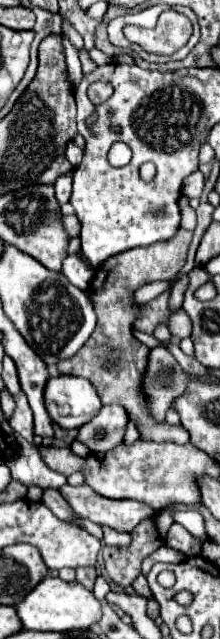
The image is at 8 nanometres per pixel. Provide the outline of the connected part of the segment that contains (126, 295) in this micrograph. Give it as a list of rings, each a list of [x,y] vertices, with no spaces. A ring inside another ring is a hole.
[[[179,229],[177,235],[169,241],[157,241],[147,247],[129,249],[101,263],[95,269],[95,277],[91,279],[89,287],[85,289],[85,295],[93,301],[97,313],[95,331],[71,359],[61,361],[57,365],[61,375],[77,375],[89,379],[97,389],[97,395],[101,397],[103,405],[117,403],[125,407],[127,415],[137,425],[141,439],[145,441],[189,443],[189,433],[185,433],[183,427],[173,427],[167,421],[161,421],[161,425],[157,425],[157,421],[149,417],[149,405],[145,405],[145,397],[141,397],[141,373],[145,371],[145,365],[149,361],[149,347],[139,343],[133,335],[133,323],[137,317],[141,317],[143,309],[143,305],[135,303],[135,291],[147,283],[175,279],[181,267],[185,265],[189,243],[191,233]]]

